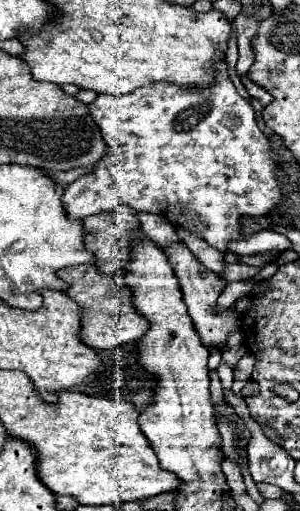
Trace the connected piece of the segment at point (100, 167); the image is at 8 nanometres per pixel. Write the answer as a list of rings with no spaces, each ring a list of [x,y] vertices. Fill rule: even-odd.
[[[226,59],[218,61],[214,65],[216,69],[216,77],[214,77],[214,83],[208,87],[208,89],[198,89],[198,87],[178,87],[174,83],[152,83],[148,87],[140,87],[138,91],[132,91],[132,93],[126,93],[126,95],[110,95],[110,93],[102,93],[96,97],[94,103],[90,103],[90,115],[92,119],[98,123],[100,131],[102,131],[102,137],[108,145],[108,151],[106,155],[96,163],[96,169],[92,175],[84,175],[80,177],[78,181],[74,181],[72,185],[66,187],[64,195],[62,195],[62,205],[66,207],[66,215],[70,219],[84,219],[88,215],[96,215],[96,213],[104,213],[104,211],[114,211],[116,207],[120,205],[128,205],[136,211],[148,211],[148,213],[156,213],[164,219],[168,219],[170,223],[178,225],[178,227],[184,227],[192,233],[198,233],[200,237],[204,237],[212,247],[216,247],[218,251],[226,251],[226,245],[230,239],[238,239],[240,237],[240,223],[238,219],[240,217],[260,217],[260,215],[266,215],[268,211],[272,211],[280,201],[282,201],[282,191],[280,191],[280,185],[278,185],[278,179],[276,179],[276,161],[274,161],[274,153],[268,145],[268,139],[264,137],[264,133],[258,129],[256,125],[256,119],[254,119],[254,109],[252,105],[238,95],[230,75],[228,75],[228,63]]]

